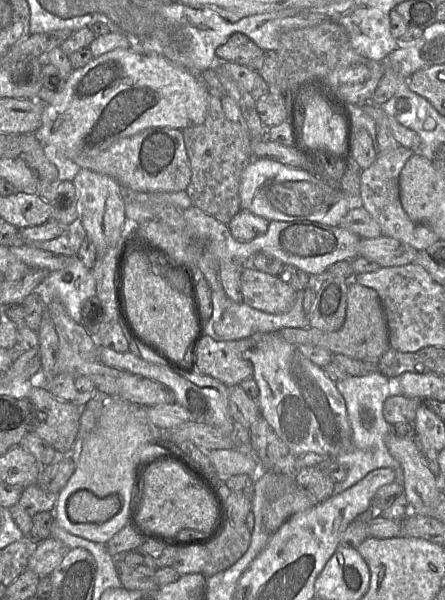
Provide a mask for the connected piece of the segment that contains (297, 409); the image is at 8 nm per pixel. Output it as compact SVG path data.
M277 332L255 333L252 335L252 337L256 339L256 346L252 351L250 351L250 357L248 360L253 364L252 378L256 381L259 388L259 395L256 401L260 408L261 416L265 418L277 436L287 445L290 453L295 456L301 456L303 454L313 452L317 454L337 457L339 454L350 452L353 449L352 430L347 415L345 400L341 393L338 391L335 382L325 374L322 367L312 363L309 359L301 354L301 352L297 349L297 346L299 345L292 345L288 343Z

